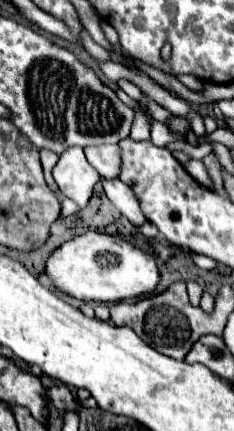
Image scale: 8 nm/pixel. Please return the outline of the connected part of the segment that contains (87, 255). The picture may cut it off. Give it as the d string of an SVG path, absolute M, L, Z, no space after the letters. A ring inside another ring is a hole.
M87 231L81 237L75 237L63 243L47 261L45 273L51 277L53 285L63 293L79 299L79 301L101 301L115 303L123 299L133 299L129 295L149 295L159 285L161 273L153 255L143 249L131 245L113 235L103 235L97 231Z

